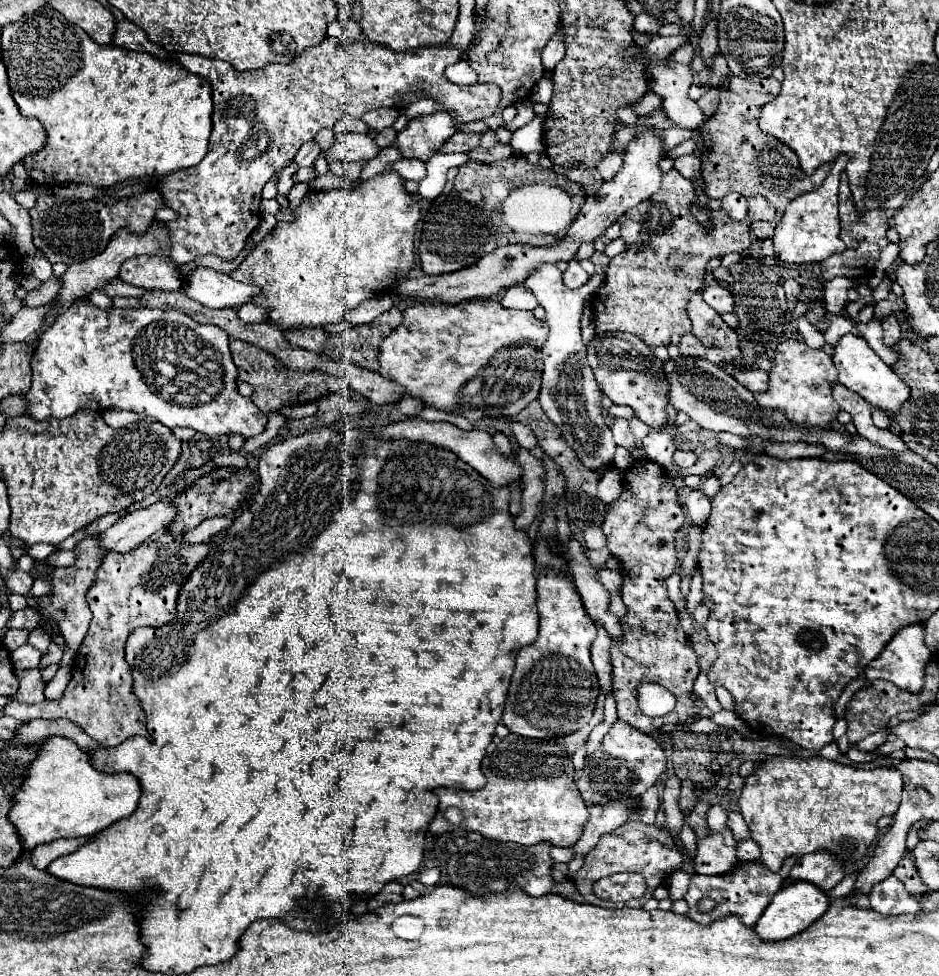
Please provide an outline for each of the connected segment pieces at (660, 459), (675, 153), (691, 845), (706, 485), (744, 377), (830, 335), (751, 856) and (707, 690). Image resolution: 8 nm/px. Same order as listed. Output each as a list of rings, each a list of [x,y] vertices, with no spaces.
[[[649,433],[645,439],[643,439],[643,449],[647,451],[649,459],[663,465],[665,469],[667,467],[675,467],[675,463],[671,461],[673,453],[677,451],[673,441],[671,441],[671,435],[667,433]]]
[[[689,139],[689,141],[679,143],[679,145],[677,145],[675,149],[671,149],[669,153],[665,153],[665,157],[669,157],[669,159],[677,159],[677,157],[681,157],[681,155],[689,155],[689,153],[695,151],[695,147],[697,147],[697,143],[695,143],[693,139]]]
[[[687,823],[683,825],[683,831],[681,831],[681,841],[683,841],[685,853],[693,859],[693,857],[695,857],[695,841],[697,841],[697,835],[693,833],[693,829],[691,829]]]
[[[709,475],[709,477],[705,477],[705,479],[703,479],[703,483],[701,483],[701,487],[699,487],[699,489],[705,493],[705,497],[707,497],[709,501],[713,501],[721,487],[719,487],[717,477],[715,477],[715,475]]]
[[[727,369],[743,387],[747,387],[753,393],[763,393],[769,389],[769,377],[763,369]]]
[[[843,315],[831,317],[829,321],[831,321],[831,323],[829,323],[829,329],[825,331],[825,341],[827,341],[831,347],[835,347],[835,345],[839,343],[839,339],[841,339],[843,335],[847,335],[847,333],[853,333],[853,335],[861,337],[861,333],[859,333]]]
[[[747,839],[747,841],[741,841],[737,845],[737,857],[743,863],[755,863],[761,857],[761,849],[757,849],[757,843],[755,841]]]
[[[699,673],[699,675],[697,675],[697,679],[695,679],[695,693],[703,699],[703,703],[705,703],[713,713],[721,711],[721,705],[719,705],[717,697],[715,697],[715,687],[709,683],[709,679],[707,679],[705,673]]]

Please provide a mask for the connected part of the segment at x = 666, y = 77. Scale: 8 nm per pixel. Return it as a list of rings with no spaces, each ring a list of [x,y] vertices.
[[[633,45],[633,47],[627,47],[623,51],[623,61],[625,63],[633,63],[633,61],[641,61],[643,63],[643,77],[647,81],[647,89],[661,95],[663,97],[663,109],[667,113],[667,117],[675,123],[675,125],[681,125],[685,129],[697,129],[705,123],[705,115],[703,111],[699,109],[699,105],[689,99],[687,91],[693,83],[693,71],[689,69],[689,65],[681,65],[681,63],[675,63],[673,59],[657,59],[653,61],[645,47],[639,47],[639,45]]]

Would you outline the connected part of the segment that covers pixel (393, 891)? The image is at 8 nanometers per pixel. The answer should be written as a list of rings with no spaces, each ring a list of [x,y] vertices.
[[[393,881],[393,883],[385,883],[383,889],[369,899],[367,907],[369,907],[369,911],[375,911],[379,905],[399,903],[399,901],[403,901],[403,885],[399,881]]]

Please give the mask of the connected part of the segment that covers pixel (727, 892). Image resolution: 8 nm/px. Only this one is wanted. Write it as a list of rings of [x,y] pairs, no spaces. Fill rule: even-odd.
[[[785,861],[785,865],[781,867],[781,871],[773,873],[765,867],[753,867],[753,865],[743,865],[739,863],[737,869],[733,873],[729,873],[729,877],[705,877],[705,875],[693,875],[691,883],[689,883],[689,891],[685,893],[685,901],[689,905],[689,913],[687,917],[697,921],[699,925],[711,925],[717,919],[723,919],[727,915],[737,915],[745,927],[753,927],[753,921],[757,921],[757,917],[761,917],[761,913],[765,911],[765,905],[769,905],[773,893],[777,893],[777,889],[781,889],[783,881],[787,879],[791,867],[795,861]],[[701,897],[711,897],[717,901],[717,909],[711,913],[701,913],[697,911],[697,903]]]

